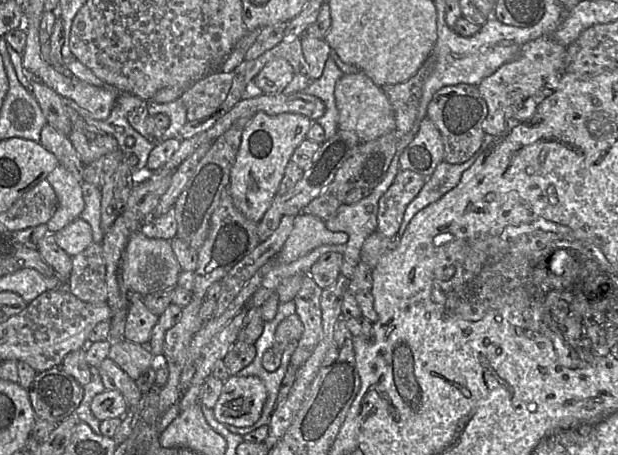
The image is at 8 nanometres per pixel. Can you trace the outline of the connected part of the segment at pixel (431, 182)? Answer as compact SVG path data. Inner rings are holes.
M477 153L469 160L459 164L442 161L426 178L425 185L414 200L407 206L397 236L401 238L409 222L416 213L431 203L436 202L448 191L453 189L460 181L462 174L471 167L481 153Z

